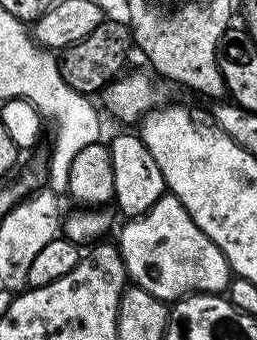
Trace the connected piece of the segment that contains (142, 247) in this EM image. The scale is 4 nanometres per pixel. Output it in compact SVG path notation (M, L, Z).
M166 194L145 215L130 218L121 231L121 256L125 274L136 286L157 299L176 301L187 295L228 292L231 272L227 257L183 209L174 195Z

